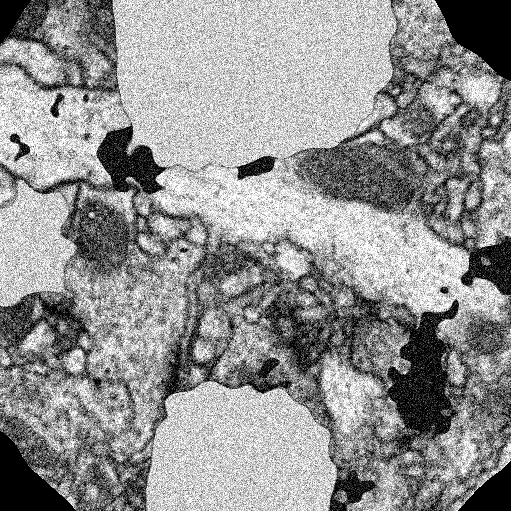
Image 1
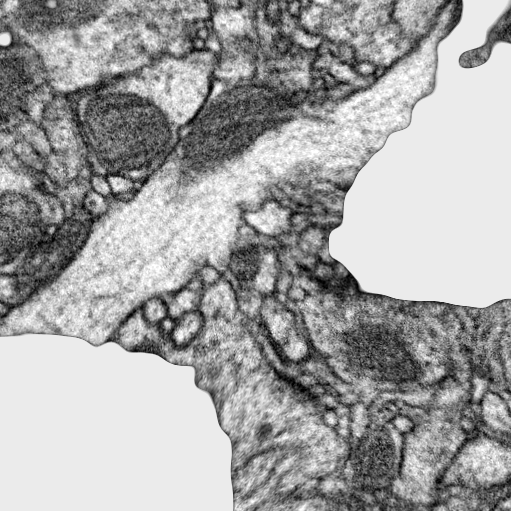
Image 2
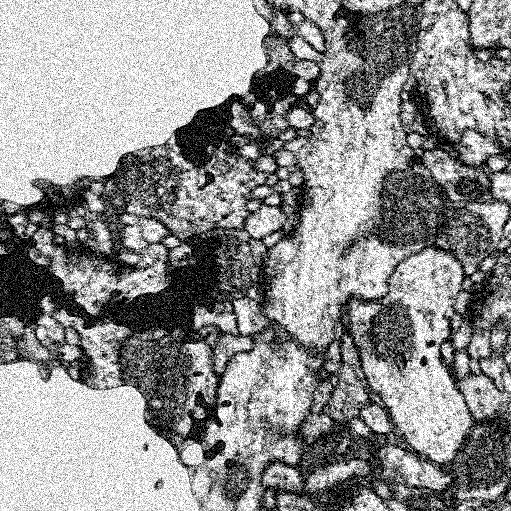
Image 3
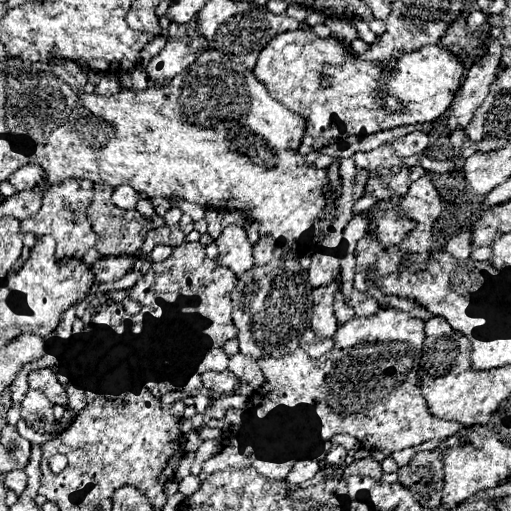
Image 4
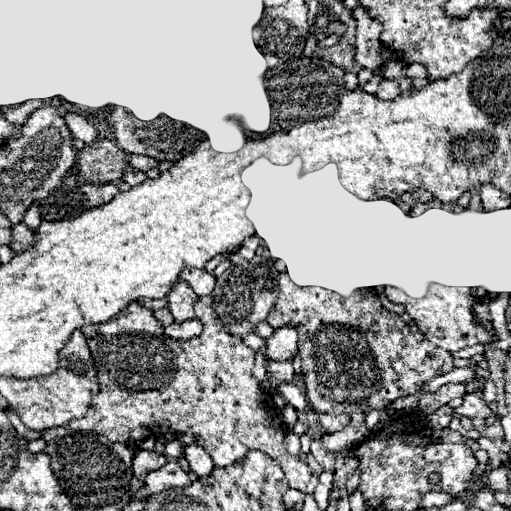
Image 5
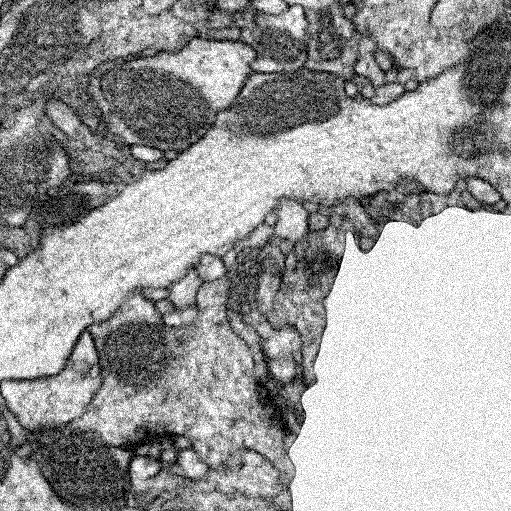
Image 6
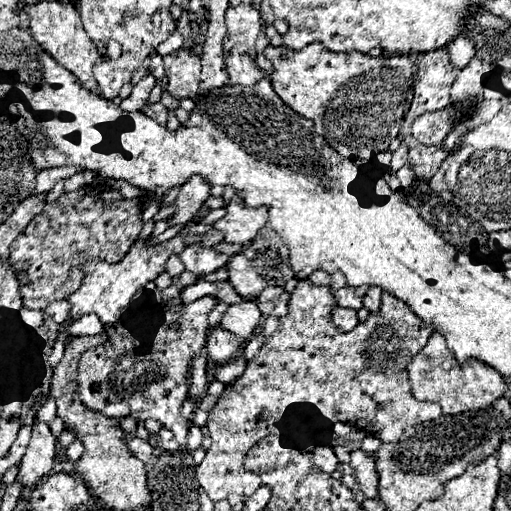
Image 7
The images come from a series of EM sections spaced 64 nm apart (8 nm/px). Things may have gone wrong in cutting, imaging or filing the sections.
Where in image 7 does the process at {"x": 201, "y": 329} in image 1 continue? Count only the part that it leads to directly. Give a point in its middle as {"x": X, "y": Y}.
{"x": 242, "y": 317}

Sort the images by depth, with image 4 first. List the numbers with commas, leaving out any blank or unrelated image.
4, 3, 5, 6, 1, 2, 7

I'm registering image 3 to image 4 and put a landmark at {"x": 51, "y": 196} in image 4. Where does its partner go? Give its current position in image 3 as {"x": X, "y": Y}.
{"x": 293, "y": 55}

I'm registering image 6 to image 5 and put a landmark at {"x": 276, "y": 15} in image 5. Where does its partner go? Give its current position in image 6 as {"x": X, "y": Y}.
{"x": 273, "y": 23}

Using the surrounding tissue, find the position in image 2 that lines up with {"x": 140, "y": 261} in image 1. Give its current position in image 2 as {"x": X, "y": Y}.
{"x": 188, "y": 360}

